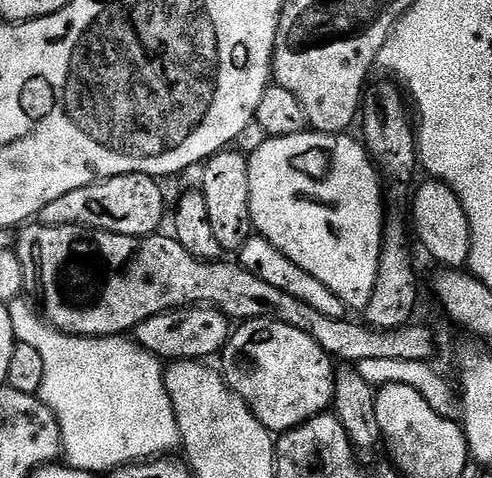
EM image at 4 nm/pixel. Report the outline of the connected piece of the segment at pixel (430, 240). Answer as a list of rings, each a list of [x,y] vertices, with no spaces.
[[[424,179],[420,185],[420,190],[412,197],[412,213],[410,209],[410,225],[414,230],[414,237],[420,240],[420,245],[433,257],[440,267],[450,269],[464,269],[468,264],[468,256],[470,255],[470,223],[466,211],[462,207],[462,203],[458,199],[458,195],[446,183],[435,179]]]

